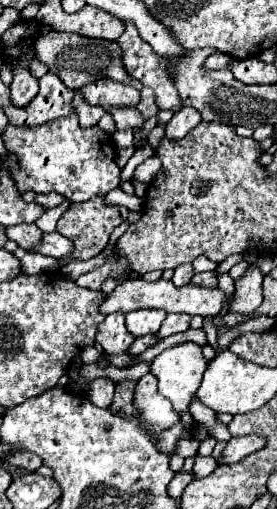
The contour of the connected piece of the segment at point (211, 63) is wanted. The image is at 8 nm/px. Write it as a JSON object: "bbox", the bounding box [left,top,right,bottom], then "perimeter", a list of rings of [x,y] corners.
{"bbox":[205,52,229,70],"perimeter":[[[213,52],[207,60],[205,60],[205,68],[207,70],[219,70],[219,68],[227,68],[229,64],[229,56],[223,52]]]}

